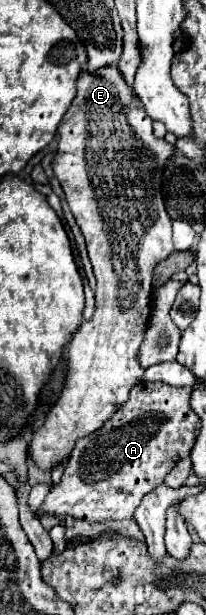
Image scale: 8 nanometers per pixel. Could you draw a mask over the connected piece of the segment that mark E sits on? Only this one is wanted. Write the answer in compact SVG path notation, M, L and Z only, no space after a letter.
M105 65L97 73L79 73L77 95L59 123L59 147L51 167L87 243L89 259L97 277L97 309L93 319L81 323L73 335L67 349L65 387L51 407L43 427L33 431L33 439L27 447L27 453L39 469L53 469L61 461L69 459L75 441L97 431L127 401L131 387L143 381L143 367L139 365L137 355L153 309L153 269L175 251L171 239L171 217L165 211L163 195L155 191L155 185L157 177L161 177L161 167L165 167L175 153L175 145L153 135L153 119L143 111L139 97L125 83L117 65Z

